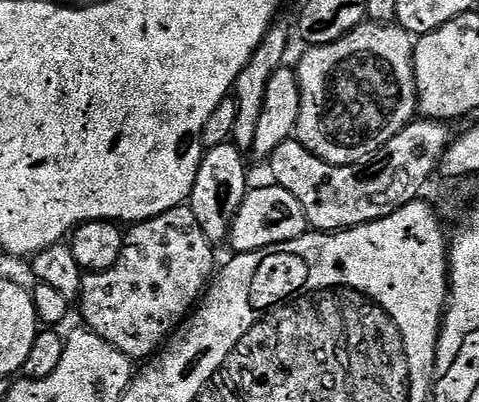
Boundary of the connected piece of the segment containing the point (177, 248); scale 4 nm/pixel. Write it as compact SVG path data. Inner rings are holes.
M191 205L175 206L170 208L170 212L162 212L150 220L135 223L125 233L124 247L116 263L108 270L88 272L81 277L78 303L80 302L80 314L84 317L83 325L98 336L102 336L102 340L106 340L106 344L114 344L114 348L118 348L118 352L122 352L127 358L133 360L139 360L139 358L144 358L143 360L151 359L167 343L170 335L177 329L178 324L183 323L193 307L201 301L202 295L205 293L206 287L214 274L212 265L215 264L216 258L212 255L212 250L214 250L214 243L206 236L206 232L202 232L202 224L198 224L198 216L194 216Z

